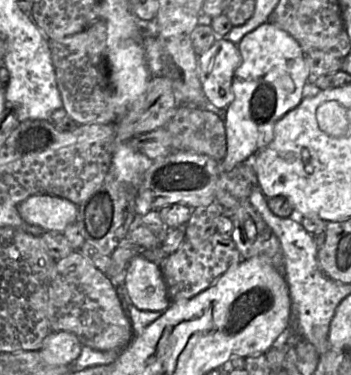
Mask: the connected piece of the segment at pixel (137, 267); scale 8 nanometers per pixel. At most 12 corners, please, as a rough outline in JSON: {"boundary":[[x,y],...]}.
{"boundary":[[135,255],[124,276],[139,310],[170,305],[160,266]]}

